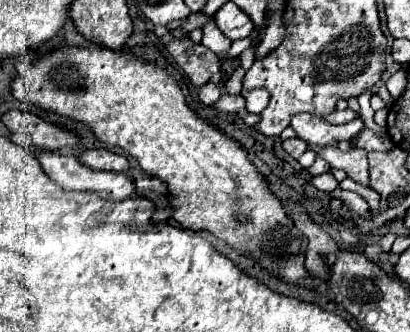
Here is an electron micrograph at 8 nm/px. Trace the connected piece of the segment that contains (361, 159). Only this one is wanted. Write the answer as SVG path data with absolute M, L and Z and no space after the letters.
M337 145L325 147L319 157L323 157L333 169L343 169L353 181L369 187L369 167L367 167L367 151L353 147L349 153L341 153Z

